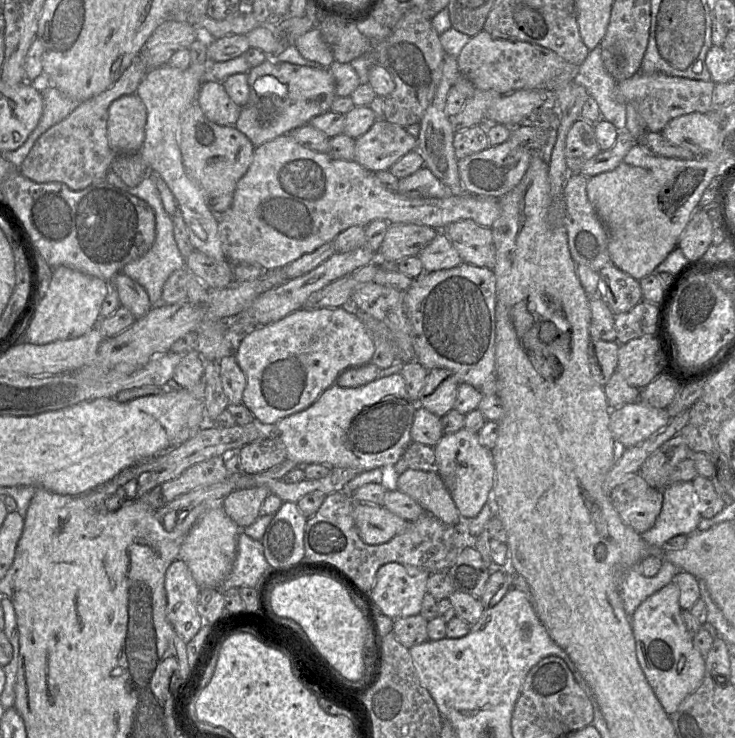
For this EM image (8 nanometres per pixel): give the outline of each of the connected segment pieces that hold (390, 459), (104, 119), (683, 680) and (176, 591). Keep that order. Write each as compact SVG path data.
M400 373L378 378L360 387L341 387L335 383L311 406L278 421L273 428L273 436L285 445L287 458L297 466L325 464L363 471L390 467L403 457L412 442L411 429L418 406L418 402L409 396Z
M136 57L113 86L80 103L64 120L42 134L22 163L20 173L36 183L60 182L74 191L104 181L117 155L108 141L109 107L122 96L136 94L146 74L143 60Z
M672 581L646 598L631 615L639 665L668 715L676 712L681 702L699 688L706 675L705 658L694 646L681 611L679 587Z
M175 559L165 572L166 614L178 636L188 643L203 625L197 611L200 588L187 565Z

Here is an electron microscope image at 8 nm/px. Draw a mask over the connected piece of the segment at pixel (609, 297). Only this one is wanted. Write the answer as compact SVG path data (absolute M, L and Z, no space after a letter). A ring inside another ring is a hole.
M610 264L600 271L603 299L614 314L630 311L642 298L639 280Z

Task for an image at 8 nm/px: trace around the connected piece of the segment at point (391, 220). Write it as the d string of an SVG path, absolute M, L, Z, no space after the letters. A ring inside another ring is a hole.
M290 134L279 136L260 146L257 146L254 151L253 161L250 164L247 172L238 181L231 207L223 215L218 217L218 232L221 239L222 250L226 259L232 263L249 263L260 266L264 271L279 270L288 264L294 262L305 254L312 253L322 245L333 242L333 240L343 231L352 226L366 227L373 220L384 220L389 224L417 224L425 225L436 230L443 230L450 223L470 219L482 227L491 228L493 223L500 215L498 199L486 196L477 196L465 194L447 198L407 198L397 192L387 190L376 179L375 173L367 170L357 162L346 161L342 159L334 159L327 153L320 153L310 150L299 144Z

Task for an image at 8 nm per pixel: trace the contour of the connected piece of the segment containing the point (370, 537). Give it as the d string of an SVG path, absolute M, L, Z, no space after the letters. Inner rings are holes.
M355 502L353 519L361 539L369 545L386 543L407 527L406 520L370 503Z

